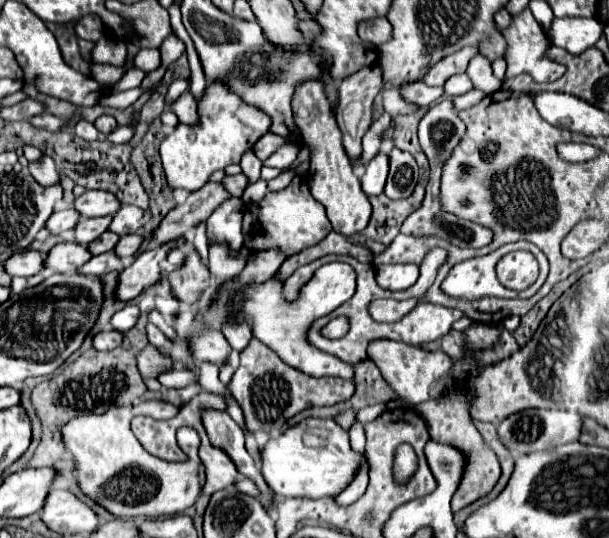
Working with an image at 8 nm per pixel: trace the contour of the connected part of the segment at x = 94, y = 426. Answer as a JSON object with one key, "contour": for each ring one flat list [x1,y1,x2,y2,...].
{"contour":[[147,400,135,408,115,406,103,414,85,414,73,418,61,428,63,442,77,460,77,478,85,494,105,506,119,518,161,518,181,514,195,504,201,488,205,486,205,466,201,460,167,462,149,454,131,432,131,418,137,414,155,420,173,418,177,406,163,400]]}

